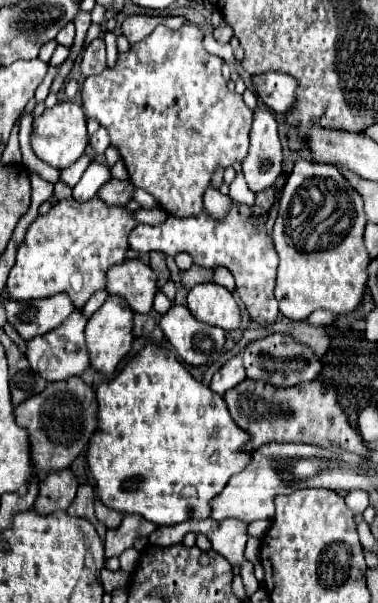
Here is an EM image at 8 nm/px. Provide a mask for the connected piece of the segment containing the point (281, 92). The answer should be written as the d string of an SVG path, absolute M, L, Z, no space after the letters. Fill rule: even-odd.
M260 73L252 75L252 89L276 113L286 113L292 103L296 103L294 91L296 81L286 73Z

